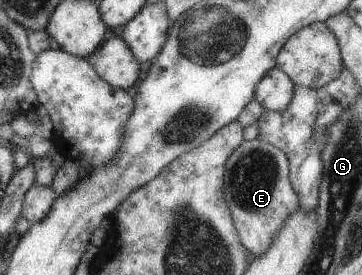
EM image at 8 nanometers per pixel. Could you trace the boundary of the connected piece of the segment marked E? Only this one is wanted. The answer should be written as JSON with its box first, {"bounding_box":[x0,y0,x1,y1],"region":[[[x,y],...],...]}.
{"bounding_box":[223,138,298,258],"region":[[[256,138],[243,140],[234,148],[225,163],[223,194],[236,234],[250,258],[262,256],[272,238],[278,234],[282,222],[298,210],[298,196],[289,182],[289,165],[286,156],[278,149]]]}

